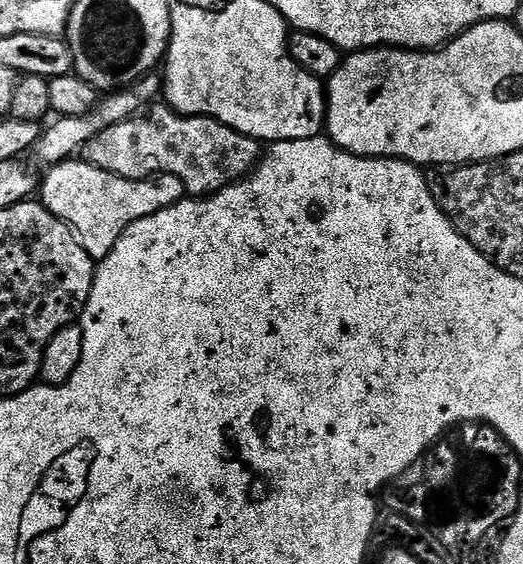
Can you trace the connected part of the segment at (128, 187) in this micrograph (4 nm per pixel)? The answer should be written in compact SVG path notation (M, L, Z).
M76 162L49 166L48 176L39 184L38 195L45 209L71 227L94 261L106 258L134 221L170 209L170 205L179 203L186 195L182 181L173 175L156 173L147 179L123 179L98 169L93 163Z

